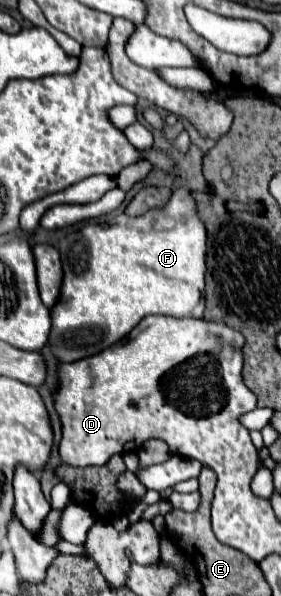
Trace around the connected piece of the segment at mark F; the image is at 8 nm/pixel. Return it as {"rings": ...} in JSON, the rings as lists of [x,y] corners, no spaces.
{"rings":[[[179,187],[171,193],[167,205],[159,211],[151,209],[141,217],[117,215],[107,223],[85,225],[67,233],[59,241],[59,253],[63,263],[63,287],[59,303],[53,307],[53,331],[49,347],[63,363],[79,361],[101,353],[113,343],[121,341],[131,329],[147,315],[171,315],[171,317],[201,317],[205,309],[205,255],[207,233],[203,221],[197,217],[197,205],[191,191]]]}

